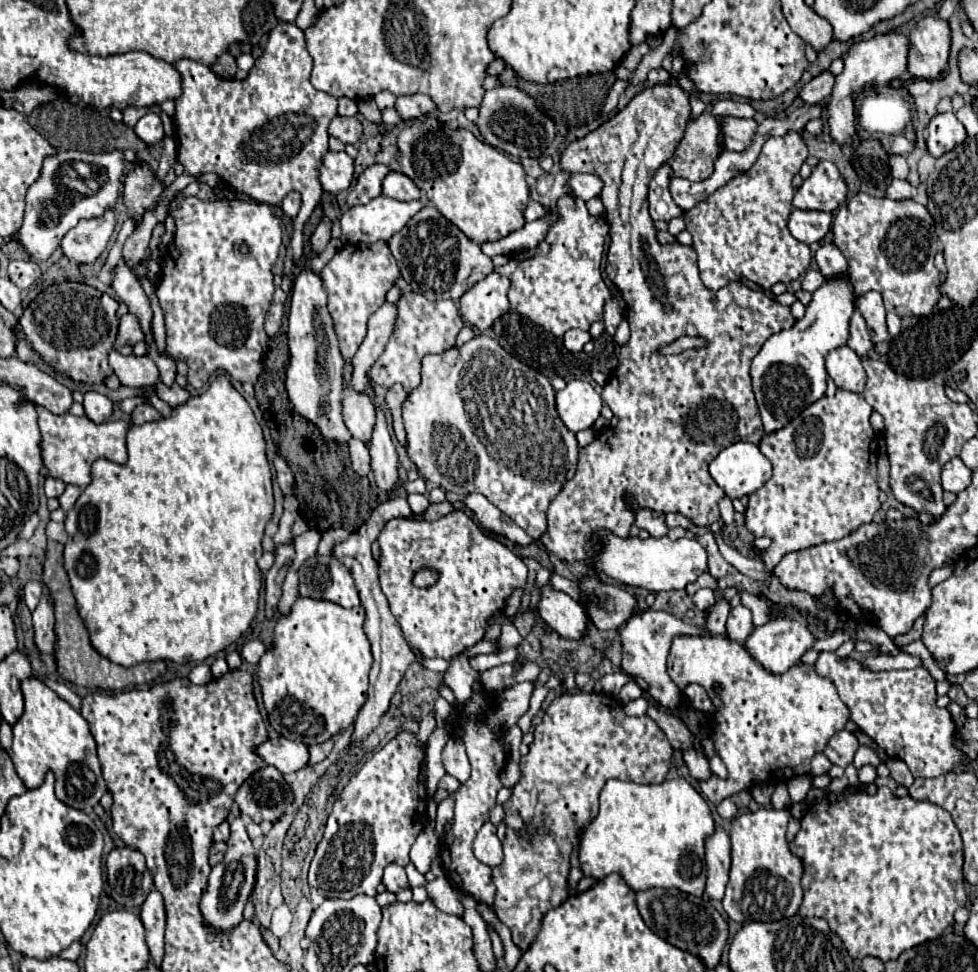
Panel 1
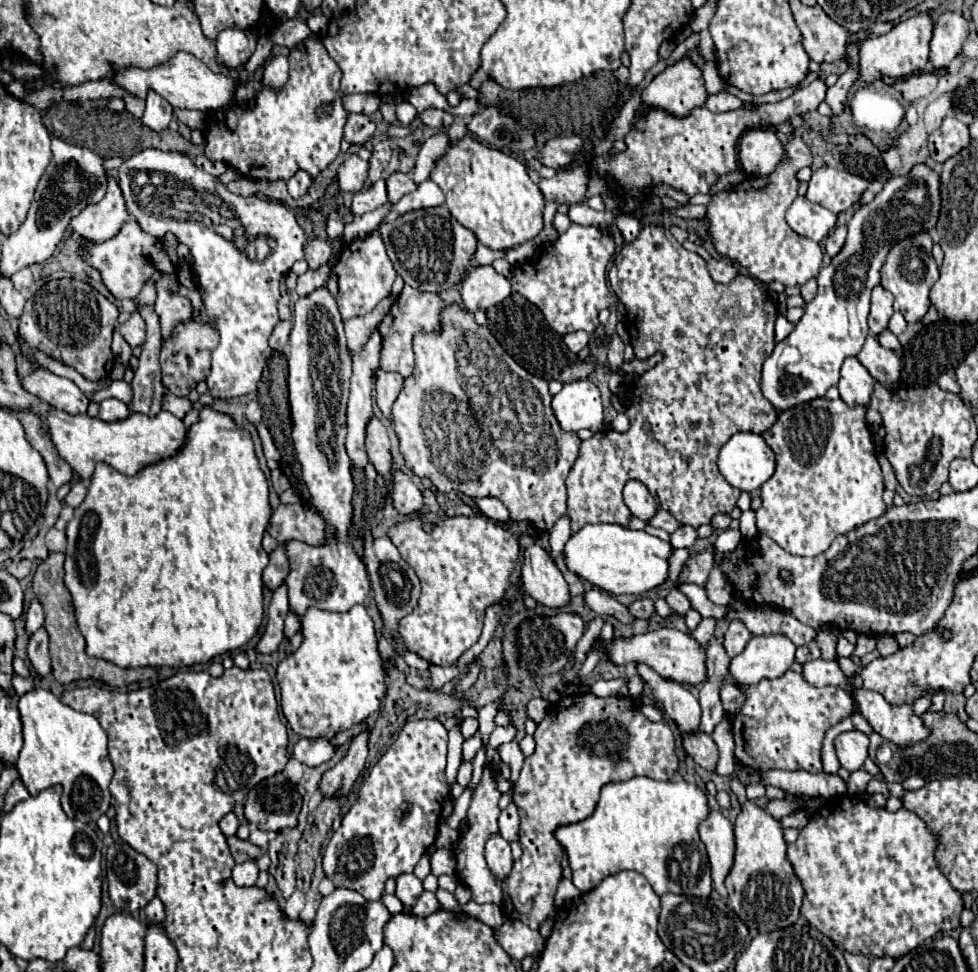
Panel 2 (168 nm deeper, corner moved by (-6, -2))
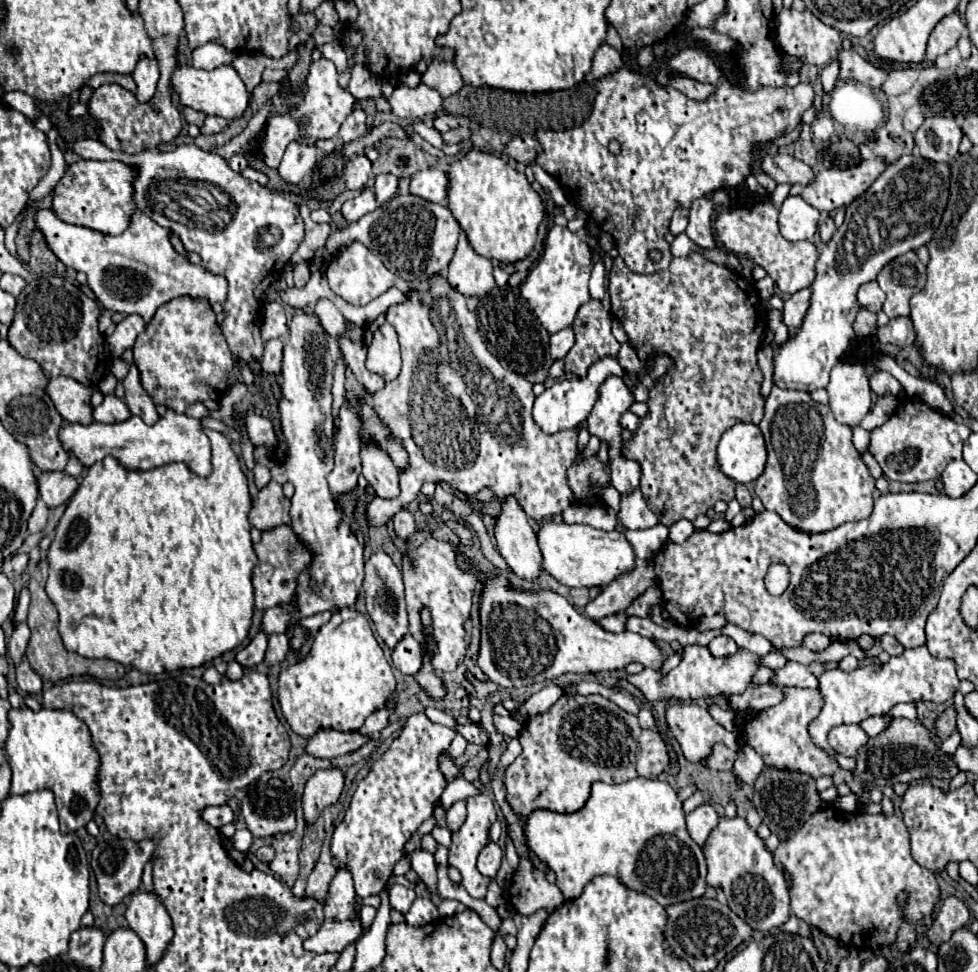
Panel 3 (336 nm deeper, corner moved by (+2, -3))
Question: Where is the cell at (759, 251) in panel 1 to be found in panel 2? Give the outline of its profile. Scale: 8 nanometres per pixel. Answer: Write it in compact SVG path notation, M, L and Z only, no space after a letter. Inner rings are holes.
M792 136L784 140L782 146L784 156L772 174L764 176L764 180L746 180L744 184L734 186L734 190L714 194L708 204L708 236L720 254L718 260L708 260L708 272L718 284L730 284L738 276L740 268L746 268L752 278L764 284L778 280L784 286L802 286L808 278L818 276L822 266L820 244L792 234L784 222L786 210L798 196L796 172L804 166L812 166L812 154L802 136Z

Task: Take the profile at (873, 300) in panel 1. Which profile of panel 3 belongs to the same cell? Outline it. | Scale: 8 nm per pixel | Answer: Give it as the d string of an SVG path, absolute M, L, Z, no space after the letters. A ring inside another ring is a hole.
M876 281L864 283L858 289L858 301L860 301L860 305L866 307L866 309L870 309L870 311L874 311L874 313L878 313L882 309L884 299L886 299L886 295L884 295L884 291L880 289L880 285Z

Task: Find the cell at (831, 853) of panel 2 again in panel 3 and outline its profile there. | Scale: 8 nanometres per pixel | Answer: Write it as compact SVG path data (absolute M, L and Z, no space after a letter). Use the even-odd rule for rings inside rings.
M820 809L792 837L778 845L774 851L774 861L792 875L790 899L794 915L842 941L844 945L868 947L870 943L878 943L880 947L890 947L902 919L916 925L920 919L932 915L940 899L934 873L914 861L910 853L908 829L896 815L884 817L882 813L864 815L858 811L846 813L840 809ZM902 889L910 893L910 901L904 909L898 909L896 897Z

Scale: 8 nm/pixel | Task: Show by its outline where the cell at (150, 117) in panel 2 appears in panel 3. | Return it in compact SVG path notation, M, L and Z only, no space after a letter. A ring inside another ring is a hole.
M142 55L134 73L132 73L136 85L138 85L138 91L136 91L136 99L140 99L140 103L146 103L148 99L152 99L154 91L156 91L156 83L158 83L158 77L160 77L160 71L158 71L158 61L154 57L146 57Z

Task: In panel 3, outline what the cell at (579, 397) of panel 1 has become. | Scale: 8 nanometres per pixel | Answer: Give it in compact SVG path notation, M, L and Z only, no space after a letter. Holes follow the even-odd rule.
M605 357L597 361L590 369L584 381L556 381L552 387L546 387L546 391L542 395L536 397L534 401L534 409L532 409L532 417L534 417L534 423L544 431L544 433L558 433L558 431L564 431L564 429L574 429L578 427L586 417L588 413L592 411L594 407L594 401L596 401L596 391L598 391L598 385L605 381L610 375L616 375L622 377L624 369L620 366L617 359L612 357Z

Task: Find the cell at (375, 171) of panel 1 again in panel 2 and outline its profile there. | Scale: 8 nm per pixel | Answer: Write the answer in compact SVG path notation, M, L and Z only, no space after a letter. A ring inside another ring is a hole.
M378 180L378 182L374 182L370 188L354 194L352 212L354 212L356 216L362 216L362 214L366 214L366 212L372 212L372 210L384 206L384 204L388 204L386 182L384 182L384 180Z

